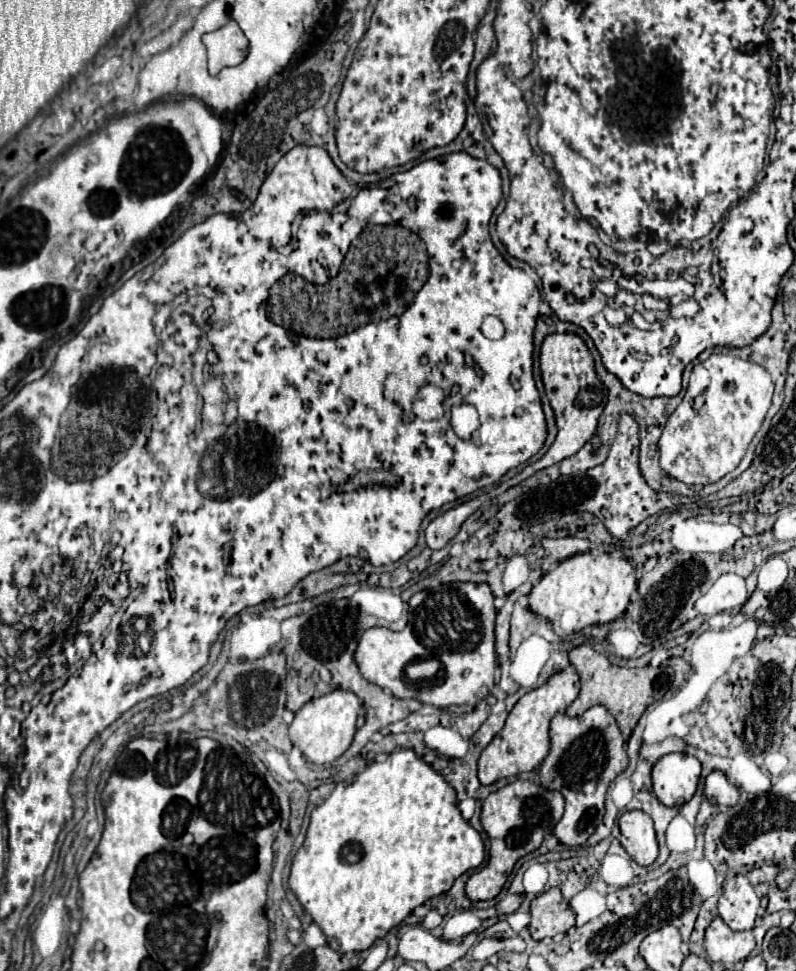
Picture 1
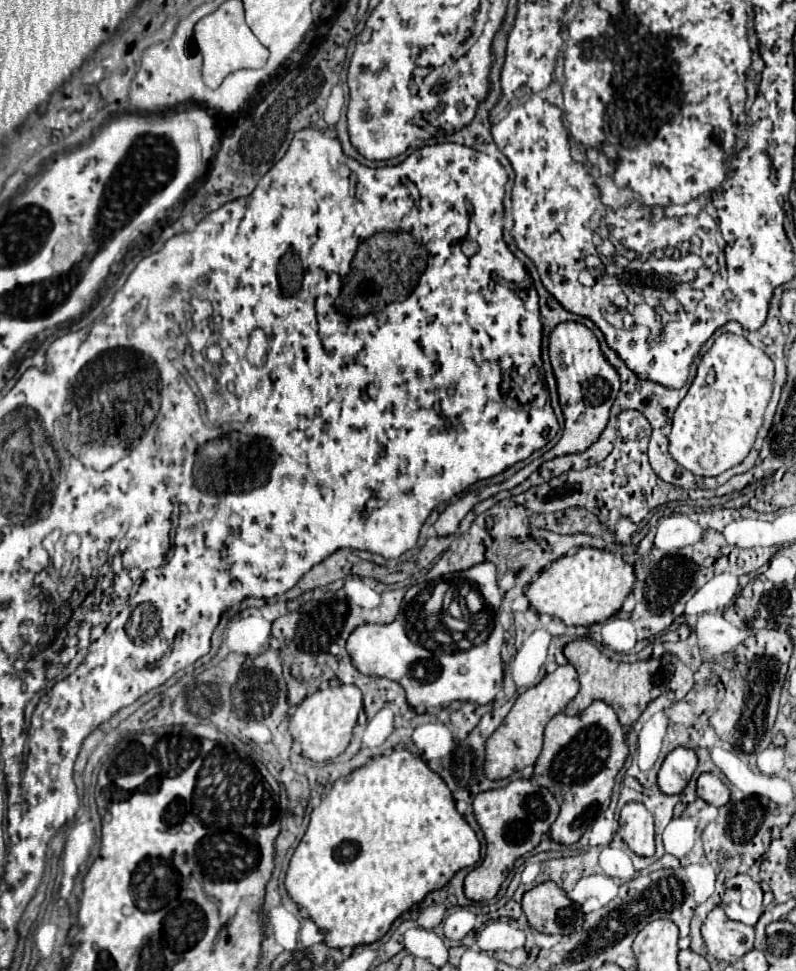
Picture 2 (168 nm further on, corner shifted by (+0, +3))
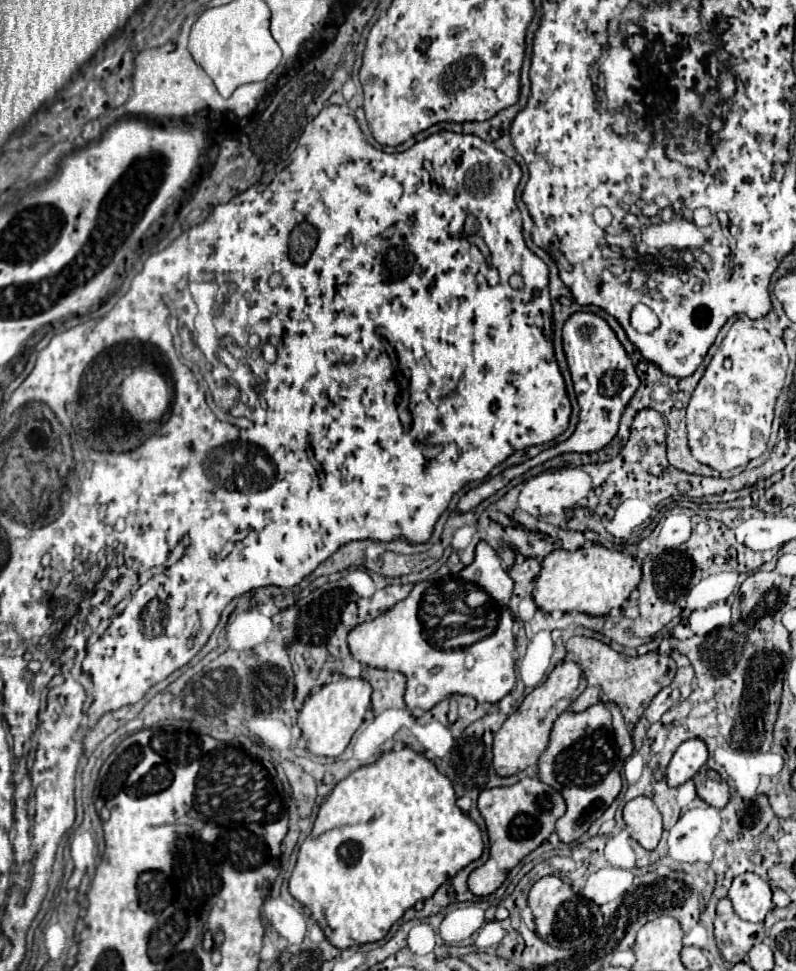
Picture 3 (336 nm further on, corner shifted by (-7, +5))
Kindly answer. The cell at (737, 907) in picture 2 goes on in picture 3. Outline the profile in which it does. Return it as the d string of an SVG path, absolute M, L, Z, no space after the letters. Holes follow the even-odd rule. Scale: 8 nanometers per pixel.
M742 873L732 881L728 899L734 905L734 911L740 919L762 923L772 905L770 885L760 879L756 873Z

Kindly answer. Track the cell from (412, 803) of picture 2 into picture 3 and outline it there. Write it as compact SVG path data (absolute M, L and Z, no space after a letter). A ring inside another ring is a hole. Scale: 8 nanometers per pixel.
M404 747L402 751L390 751L384 753L376 763L372 765L364 765L360 769L356 769L354 773L350 773L346 779L342 779L334 791L328 795L326 803L320 807L318 817L314 821L314 829L312 833L306 837L306 841L300 845L298 851L298 861L296 867L292 871L290 877L290 893L296 901L300 901L304 907L310 907L312 911L312 919L322 927L322 931L326 933L326 939L330 943L334 943L334 947L338 949L346 949L352 945L364 945L364 943L372 943L372 941L380 941L386 937L386 933L390 931L390 927L404 915L406 909L414 907L416 901L426 901L430 899L436 889L452 879L460 869L464 869L468 863L476 861L484 851L484 843L482 843L482 833L480 827L460 811L460 807L456 805L456 793L452 789L452 783L448 781L448 777L444 777L432 761L428 761L424 755L412 751L410 747Z

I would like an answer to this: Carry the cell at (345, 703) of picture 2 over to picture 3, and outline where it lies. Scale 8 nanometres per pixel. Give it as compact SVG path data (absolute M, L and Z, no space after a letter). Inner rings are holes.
M342 679L324 685L318 693L312 693L298 713L298 727L308 741L308 749L320 757L338 757L348 747L354 731L362 725L364 713L370 707L372 687L364 679Z

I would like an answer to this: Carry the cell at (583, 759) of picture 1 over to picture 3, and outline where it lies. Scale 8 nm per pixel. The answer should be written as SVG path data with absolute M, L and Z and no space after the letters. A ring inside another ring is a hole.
M598 703L582 713L564 711L550 733L550 743L538 761L540 781L558 789L566 801L566 813L556 821L556 833L562 843L580 839L588 827L600 819L622 787L622 765L634 751L630 731L622 711L614 703Z

